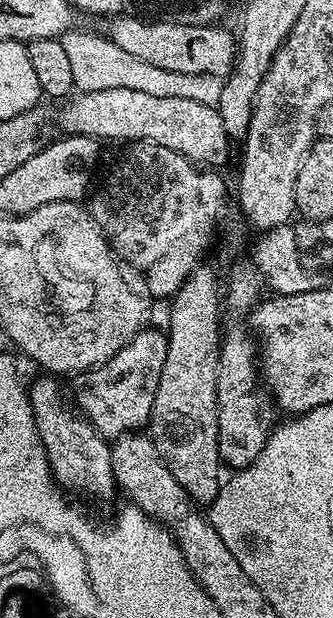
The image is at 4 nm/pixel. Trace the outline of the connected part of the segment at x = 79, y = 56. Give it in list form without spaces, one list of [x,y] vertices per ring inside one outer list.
[[[76,27],[70,29],[58,40],[66,50],[74,74],[74,83],[79,92],[129,89],[130,91],[144,91],[146,95],[181,97],[182,99],[194,99],[203,105],[219,106],[221,78],[162,71],[162,67],[145,65],[142,59],[134,59],[134,55],[124,53],[122,47],[118,47],[105,36],[98,37],[92,33],[82,33],[78,29]]]

